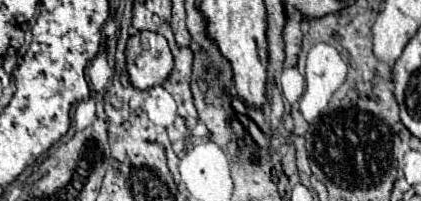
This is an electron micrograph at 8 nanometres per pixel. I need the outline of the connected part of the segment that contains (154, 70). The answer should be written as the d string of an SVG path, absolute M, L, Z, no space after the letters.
M139 32L131 36L125 54L129 80L137 90L161 86L173 70L173 56L167 40L157 32Z

